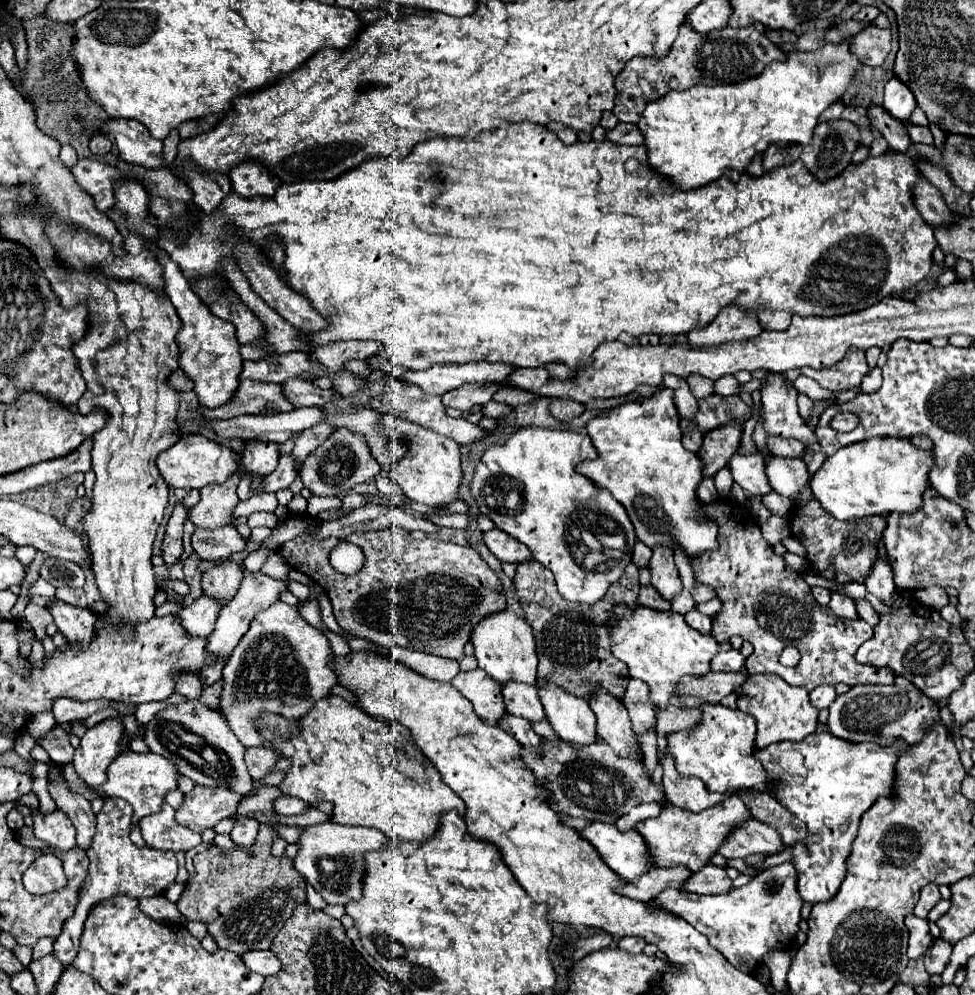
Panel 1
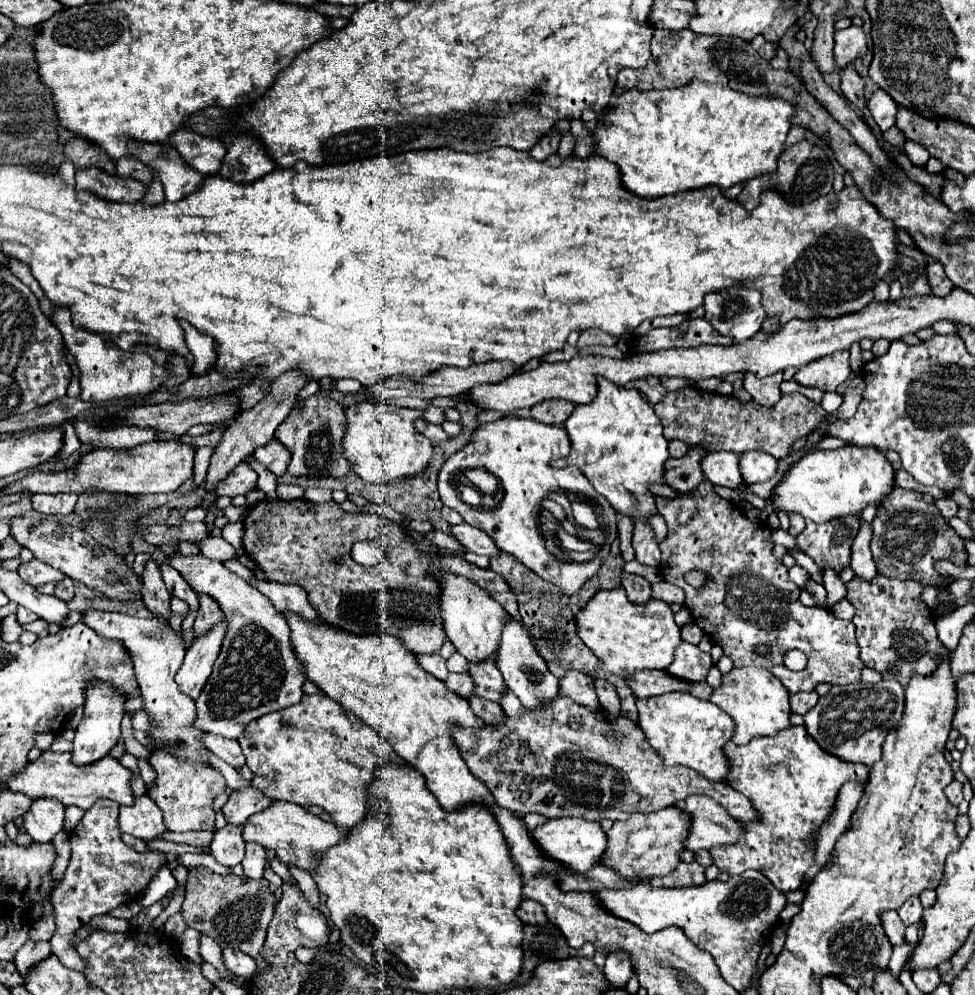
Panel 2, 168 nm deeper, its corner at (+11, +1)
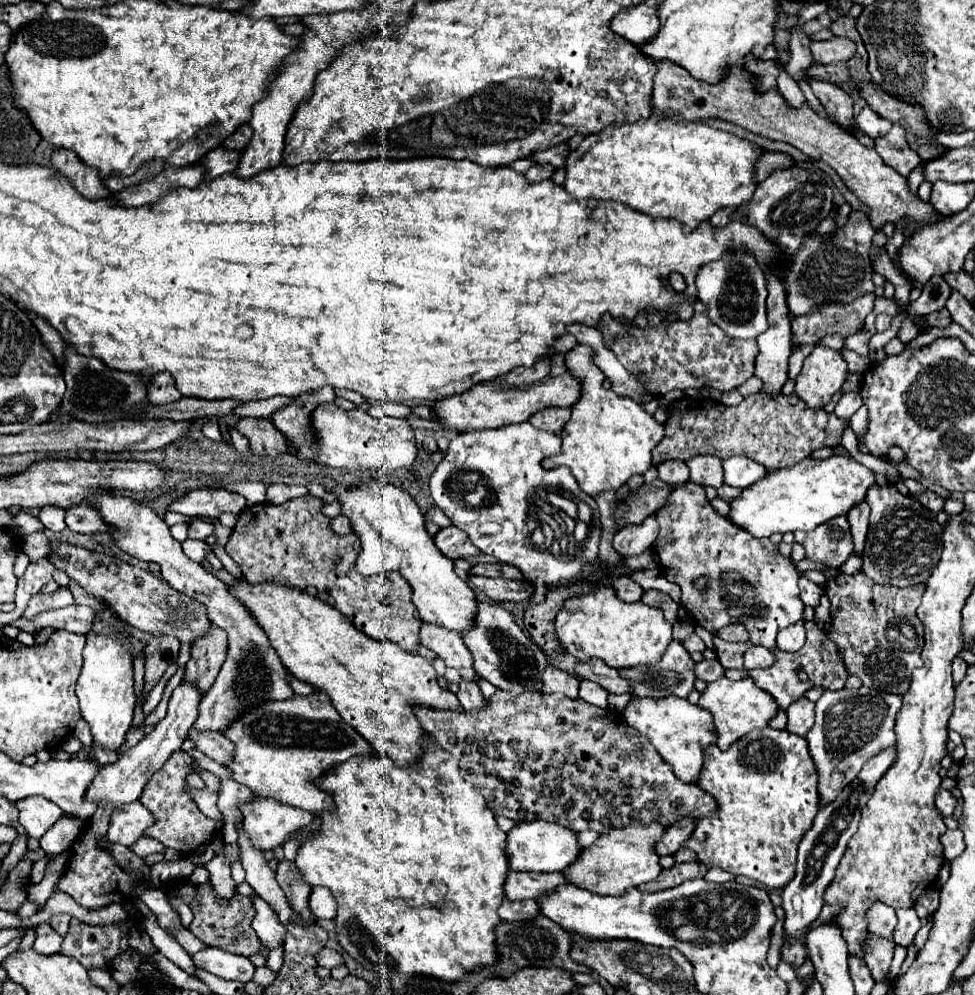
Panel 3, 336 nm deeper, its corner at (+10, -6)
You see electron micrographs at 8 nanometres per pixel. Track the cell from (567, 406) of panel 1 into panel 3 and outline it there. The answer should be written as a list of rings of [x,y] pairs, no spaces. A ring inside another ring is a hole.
[[[550,407],[534,413],[530,417],[530,423],[536,429],[544,429],[550,433],[560,433],[562,427],[566,425],[566,419],[570,419],[570,409],[568,407]]]

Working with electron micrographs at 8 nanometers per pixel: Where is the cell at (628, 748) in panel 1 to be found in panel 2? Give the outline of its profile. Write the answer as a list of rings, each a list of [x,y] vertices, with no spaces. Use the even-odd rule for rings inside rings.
[[[569,670],[561,680],[561,694],[573,698],[573,702],[589,708],[589,710],[601,710],[601,704],[597,704],[597,692],[593,690],[593,678],[583,674],[583,672],[575,672]]]

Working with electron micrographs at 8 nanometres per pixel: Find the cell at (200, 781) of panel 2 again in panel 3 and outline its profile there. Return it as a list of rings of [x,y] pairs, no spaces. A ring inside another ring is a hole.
[[[176,751],[162,769],[158,769],[152,779],[146,783],[140,803],[154,815],[152,829],[146,829],[146,837],[160,841],[168,849],[176,849],[178,853],[194,853],[204,843],[210,843],[216,835],[216,823],[208,819],[192,801],[192,797],[186,793],[186,781],[184,777],[190,773],[190,765],[194,759],[186,755],[184,751]]]

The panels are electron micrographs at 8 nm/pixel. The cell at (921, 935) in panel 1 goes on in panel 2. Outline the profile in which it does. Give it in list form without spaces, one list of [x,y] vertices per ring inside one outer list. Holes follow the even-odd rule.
[[[893,910],[883,912],[883,914],[881,914],[881,920],[883,920],[885,934],[887,934],[887,938],[891,940],[891,944],[893,944],[893,946],[905,944],[905,924],[901,922],[899,914],[893,912]]]

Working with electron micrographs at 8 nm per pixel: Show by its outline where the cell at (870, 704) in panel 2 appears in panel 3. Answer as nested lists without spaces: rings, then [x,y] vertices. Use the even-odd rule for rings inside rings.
[[[868,687],[852,691],[824,691],[824,695],[816,701],[816,723],[810,729],[806,741],[818,769],[818,795],[822,797],[822,805],[834,801],[842,789],[856,779],[862,765],[870,757],[894,745],[894,719],[900,707],[902,701],[898,695]]]

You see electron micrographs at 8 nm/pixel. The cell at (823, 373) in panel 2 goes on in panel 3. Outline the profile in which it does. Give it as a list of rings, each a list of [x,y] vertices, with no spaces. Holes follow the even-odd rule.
[[[816,345],[796,377],[794,393],[806,401],[808,407],[824,407],[830,403],[832,395],[840,391],[846,375],[848,369],[842,355],[824,345]]]

